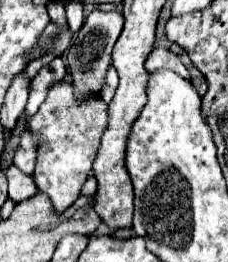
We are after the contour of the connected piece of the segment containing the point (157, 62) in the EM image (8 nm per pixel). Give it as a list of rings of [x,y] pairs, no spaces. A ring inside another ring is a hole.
[[[154,48],[154,50],[150,52],[150,56],[148,56],[148,60],[146,60],[146,70],[148,70],[148,72],[154,72],[154,70],[158,70],[158,68],[168,68],[168,70],[180,74],[182,78],[188,78],[186,66],[184,66],[184,64],[180,62],[180,58],[178,58],[174,52],[170,52],[168,48]]]

